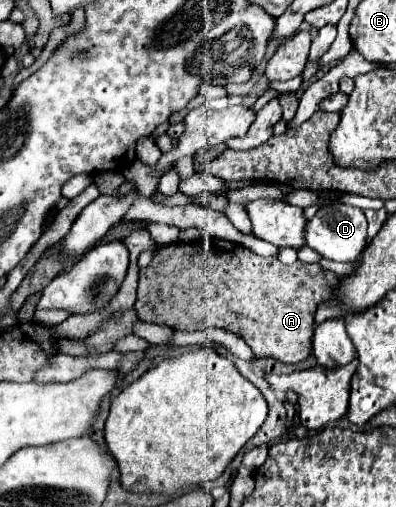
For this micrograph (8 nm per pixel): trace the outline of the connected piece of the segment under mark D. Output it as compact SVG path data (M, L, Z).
M327 205L327 207L321 207L321 211L307 223L305 237L307 237L307 247L315 249L321 257L331 261L353 263L355 259L359 259L359 255L367 245L367 219L363 211L357 207Z

